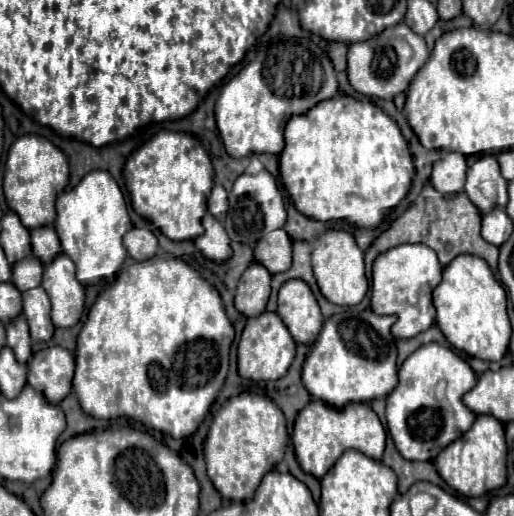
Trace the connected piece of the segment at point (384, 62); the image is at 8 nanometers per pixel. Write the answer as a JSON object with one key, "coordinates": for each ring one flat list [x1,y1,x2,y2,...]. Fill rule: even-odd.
{"coordinates":[[400,22,366,42,356,42,348,46,348,80,354,90,366,96,392,98,408,88,410,78,420,70,426,58,428,58,426,40,414,30,410,30,406,22]]}

